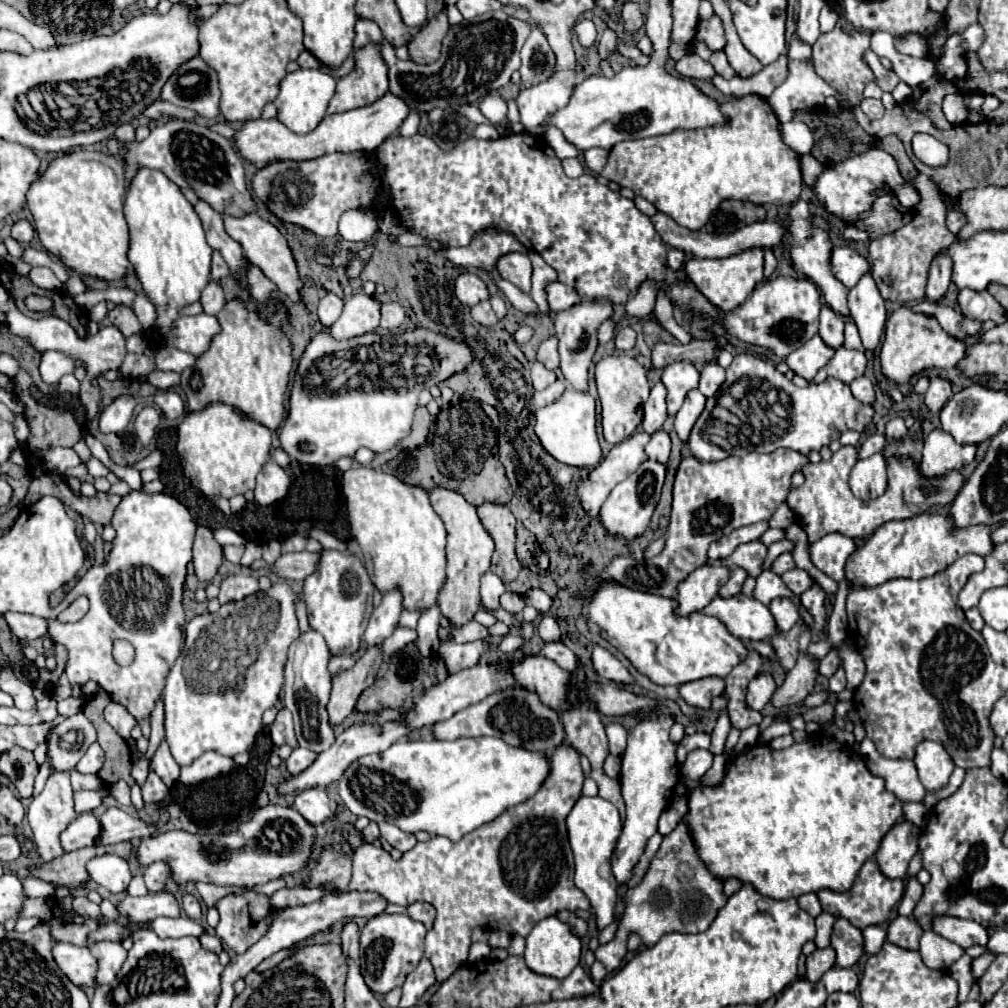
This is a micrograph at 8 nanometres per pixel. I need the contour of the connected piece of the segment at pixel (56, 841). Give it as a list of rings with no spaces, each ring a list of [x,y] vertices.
[[[52,771],[46,779],[46,787],[38,797],[32,799],[28,807],[28,821],[34,833],[34,843],[38,847],[40,859],[48,863],[64,853],[60,844],[60,833],[68,827],[68,823],[76,817],[74,801],[72,801],[72,787],[70,787],[70,771]]]

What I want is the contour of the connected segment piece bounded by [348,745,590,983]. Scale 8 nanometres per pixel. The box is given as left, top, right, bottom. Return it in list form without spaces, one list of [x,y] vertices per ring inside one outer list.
[[[562,745],[550,753],[550,775],[540,787],[540,791],[528,801],[510,807],[494,821],[474,829],[460,841],[450,841],[448,837],[432,837],[426,843],[416,843],[414,849],[406,851],[400,861],[394,861],[380,845],[366,843],[354,850],[353,871],[348,891],[374,891],[380,893],[388,903],[408,905],[414,901],[428,901],[436,907],[436,921],[428,931],[424,941],[424,955],[432,961],[436,983],[448,979],[458,967],[466,963],[470,949],[470,935],[474,927],[506,930],[511,935],[526,937],[532,927],[562,909],[590,909],[586,895],[574,887],[574,859],[568,845],[566,815],[580,797],[584,773],[580,767],[580,755],[570,747]]]

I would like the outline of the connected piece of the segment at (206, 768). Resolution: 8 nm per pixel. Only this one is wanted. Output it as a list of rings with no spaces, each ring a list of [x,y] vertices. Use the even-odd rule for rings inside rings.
[[[208,751],[200,755],[192,765],[180,769],[180,781],[184,785],[196,785],[204,779],[212,779],[220,773],[228,773],[228,769],[234,769],[236,763],[232,757],[224,757],[220,753]]]

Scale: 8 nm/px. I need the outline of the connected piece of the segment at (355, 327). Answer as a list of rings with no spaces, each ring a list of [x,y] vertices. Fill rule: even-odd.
[[[352,295],[344,303],[344,313],[332,325],[330,335],[336,339],[350,339],[356,335],[370,333],[380,323],[380,303],[372,297]]]

